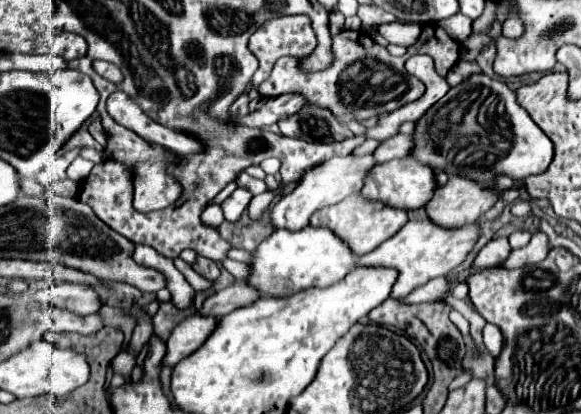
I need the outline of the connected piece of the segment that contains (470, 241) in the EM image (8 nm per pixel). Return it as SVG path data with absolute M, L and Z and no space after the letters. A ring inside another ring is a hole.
M431 219L409 221L397 235L393 235L385 243L381 243L375 251L359 257L357 265L397 269L399 277L397 277L397 283L393 285L391 297L405 297L407 293L411 293L415 287L427 283L429 279L445 277L455 267L459 267L465 261L465 257L471 253L471 249L475 247L479 235L481 235L479 221L463 225L463 227L455 227L455 229L439 227Z

